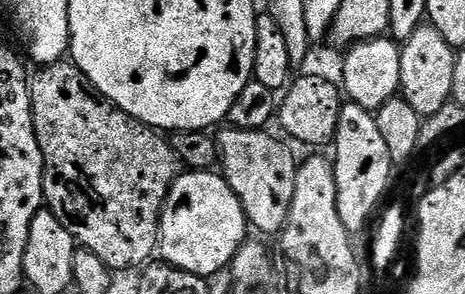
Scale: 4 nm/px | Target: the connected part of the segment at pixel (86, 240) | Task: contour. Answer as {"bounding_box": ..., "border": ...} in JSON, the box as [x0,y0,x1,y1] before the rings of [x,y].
{"bounding_box":[30,63,182,272],"border":[[[50,63],[37,71],[40,72],[30,79],[32,124],[44,158],[47,210],[62,221],[62,229],[69,231],[81,248],[96,254],[113,272],[124,271],[127,267],[143,268],[157,254],[160,214],[174,181],[182,174],[180,158],[161,132],[139,123],[123,109],[109,103],[75,63]]]}

